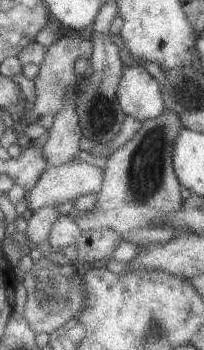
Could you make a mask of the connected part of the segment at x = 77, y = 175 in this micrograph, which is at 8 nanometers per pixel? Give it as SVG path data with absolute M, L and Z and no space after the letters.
M72 161L47 166L25 196L26 209L36 211L44 206L58 206L78 196L97 193L103 171L85 163Z

